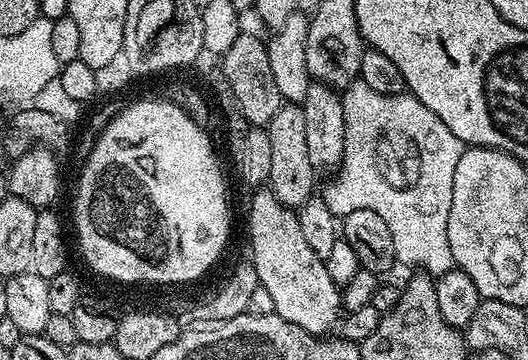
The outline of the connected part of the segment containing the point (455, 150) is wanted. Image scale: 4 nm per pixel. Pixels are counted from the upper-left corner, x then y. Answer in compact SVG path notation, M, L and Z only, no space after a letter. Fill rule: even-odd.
M354 81L348 84L342 92L343 108L345 109L345 145L343 146L343 160L337 167L339 176L321 191L323 199L329 205L329 209L336 217L342 217L353 213L353 209L373 209L389 225L389 233L393 233L393 249L395 258L400 264L407 267L415 267L420 272L432 277L444 275L452 270L453 260L449 249L449 209L453 205L453 172L457 169L457 161L461 161L465 145L453 133L449 133L449 125L437 117L417 97L410 93L402 95L386 95L369 89L369 85L362 81ZM393 127L405 129L411 133L419 145L421 145L421 157L423 157L423 175L421 175L421 191L405 189L399 191L399 169L395 161L395 153L379 153L375 151L375 141L383 131L389 131Z

